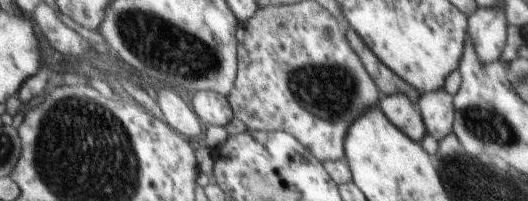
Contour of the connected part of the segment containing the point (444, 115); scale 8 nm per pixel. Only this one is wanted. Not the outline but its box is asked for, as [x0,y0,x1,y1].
[417,89,455,141]

